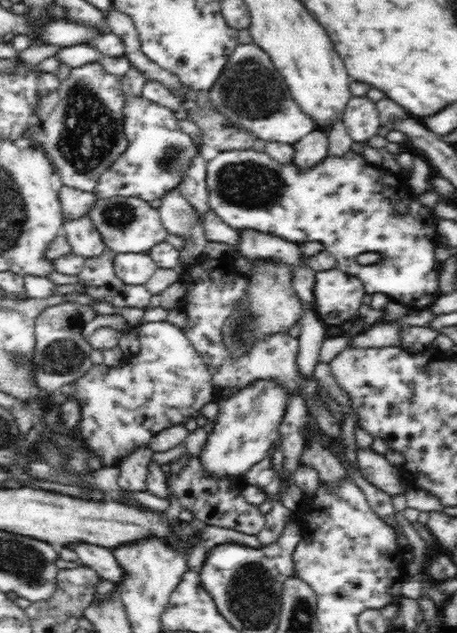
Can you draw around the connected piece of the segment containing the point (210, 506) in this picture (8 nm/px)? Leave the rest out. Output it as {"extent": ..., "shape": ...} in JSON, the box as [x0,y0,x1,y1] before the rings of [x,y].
{"extent":[166,457,265,536],"shape":[[[191,457],[179,473],[170,472],[166,477],[168,495],[174,495],[182,509],[188,509],[200,521],[210,526],[256,536],[265,527],[265,515],[258,510],[258,506],[250,505],[250,502],[245,500],[244,491],[247,485],[244,476],[213,477],[206,471],[198,457]]]}

